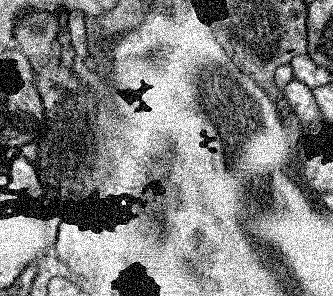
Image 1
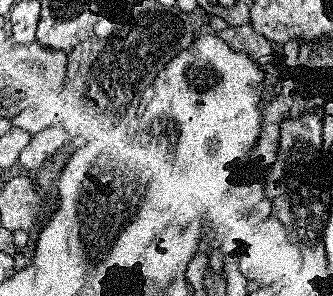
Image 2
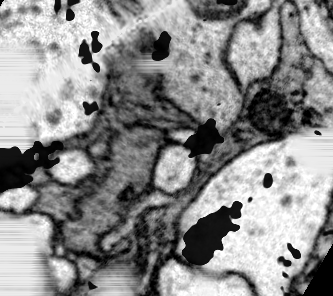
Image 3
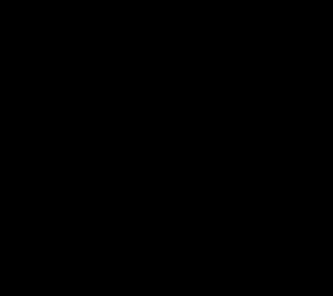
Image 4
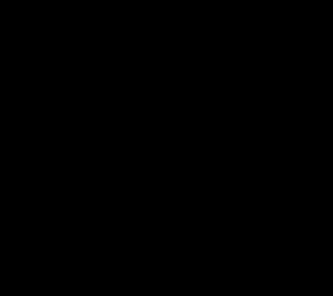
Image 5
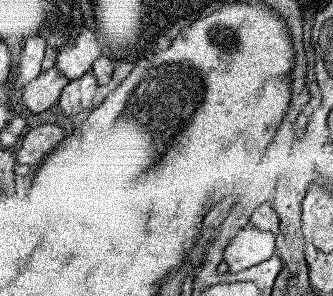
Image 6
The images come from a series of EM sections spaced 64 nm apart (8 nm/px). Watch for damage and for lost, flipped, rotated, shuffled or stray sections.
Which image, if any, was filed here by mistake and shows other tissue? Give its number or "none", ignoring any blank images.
3

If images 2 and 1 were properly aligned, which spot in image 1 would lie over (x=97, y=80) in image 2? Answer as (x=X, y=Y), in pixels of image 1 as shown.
(x=276, y=24)

